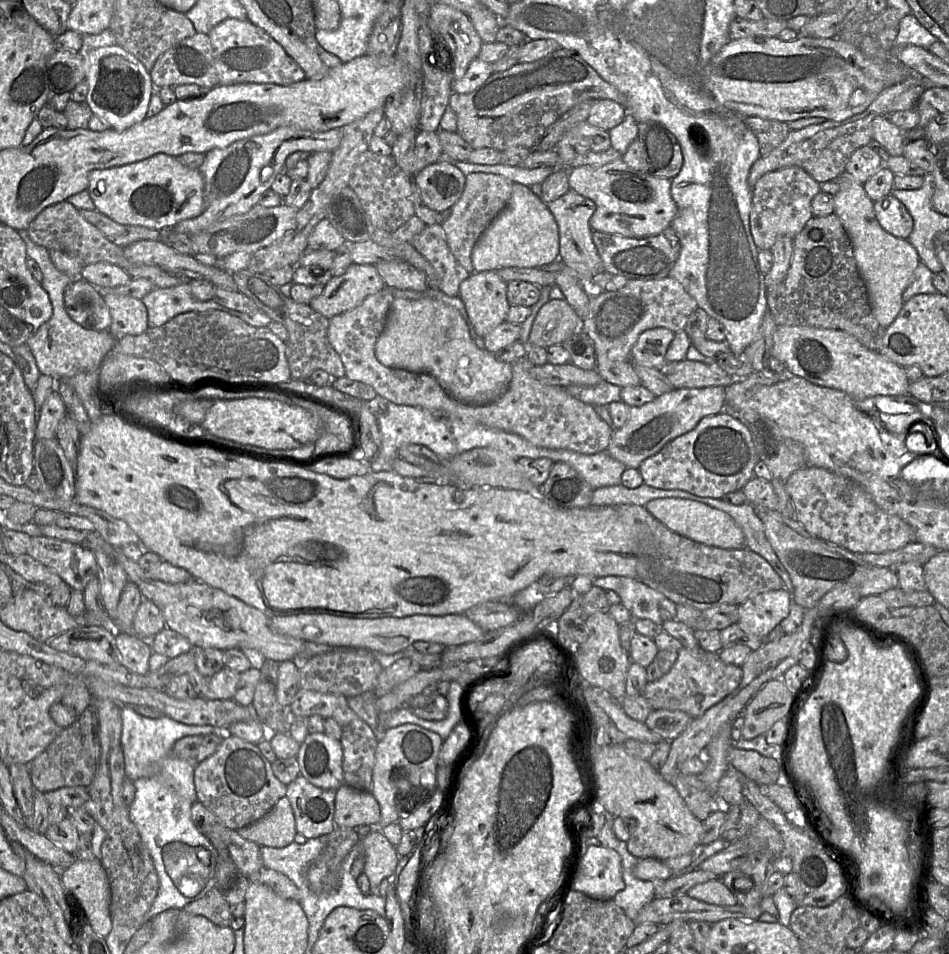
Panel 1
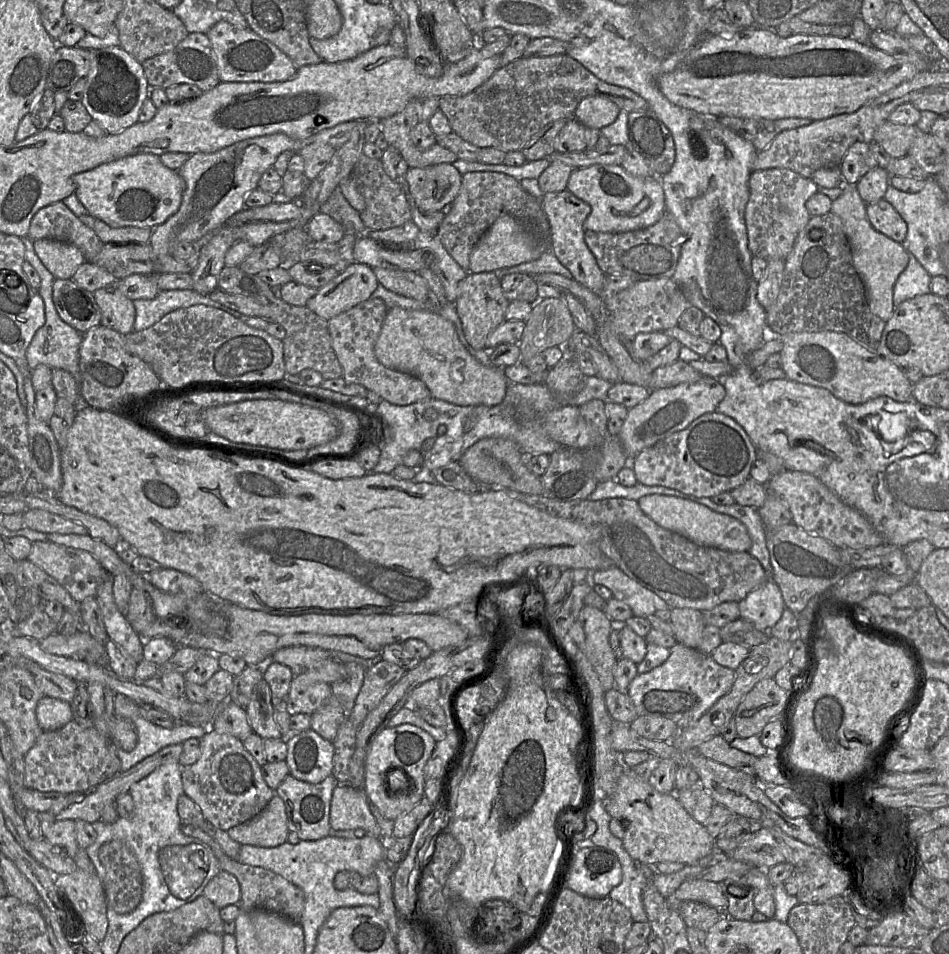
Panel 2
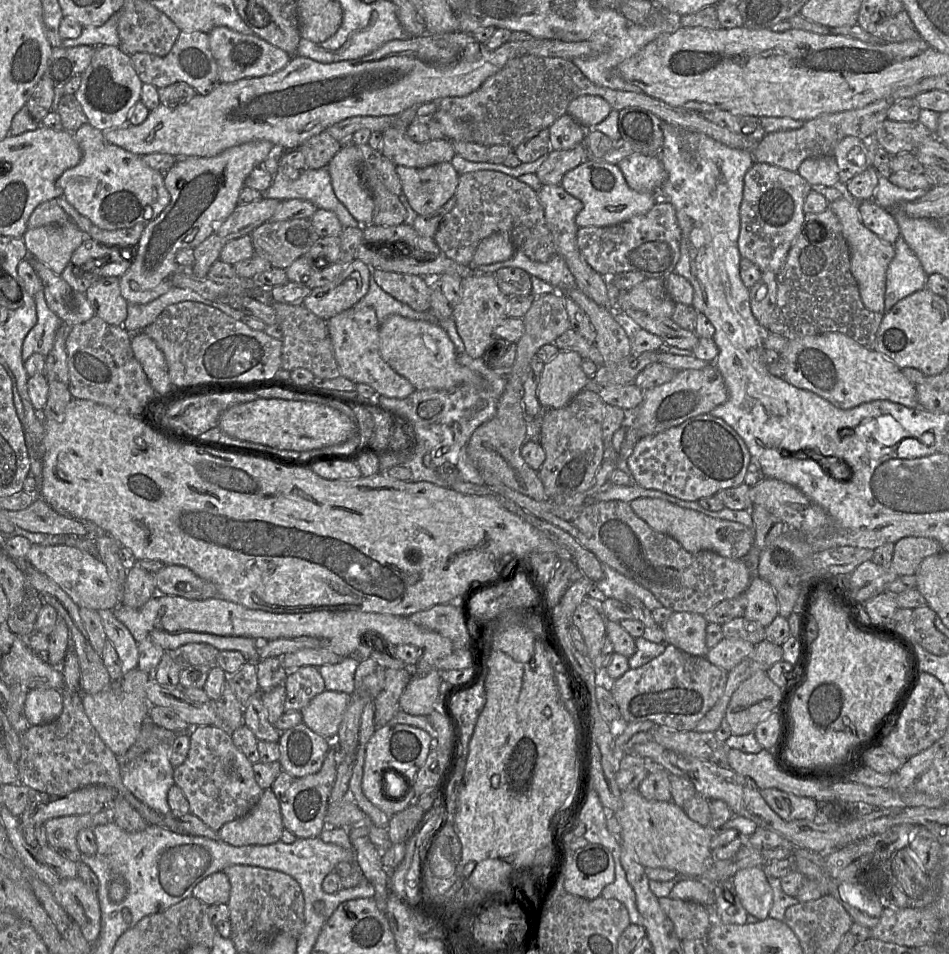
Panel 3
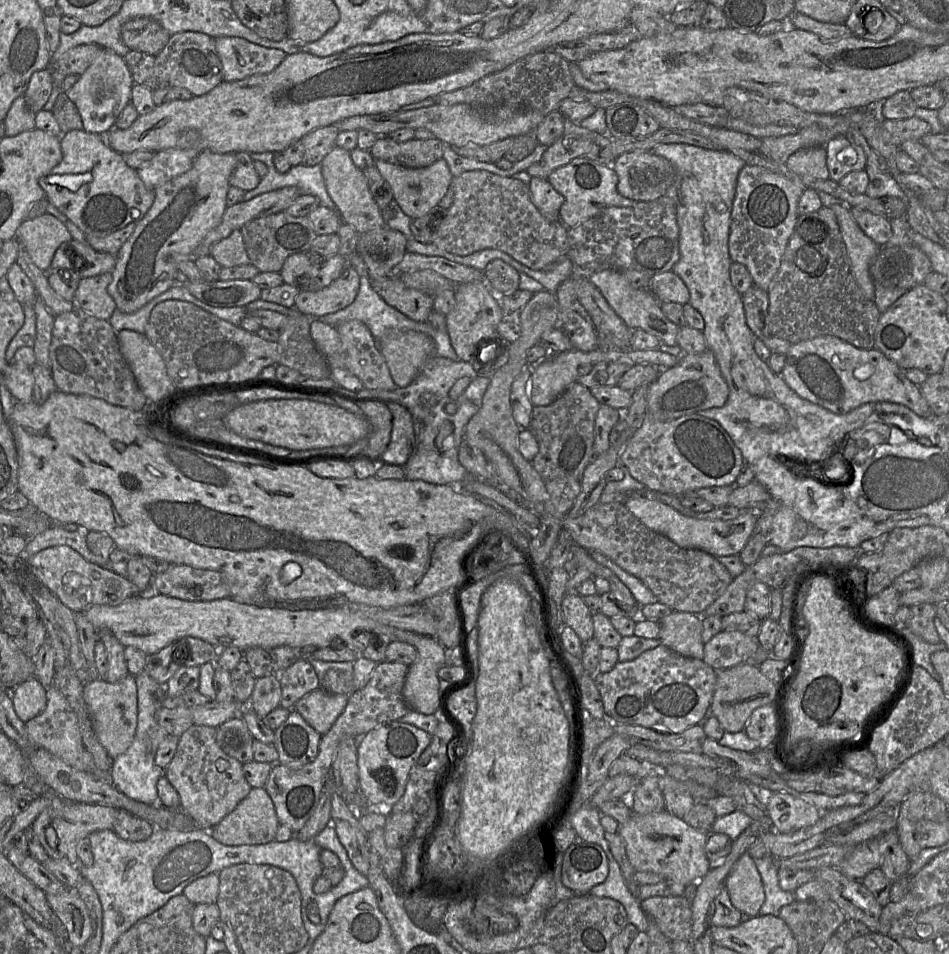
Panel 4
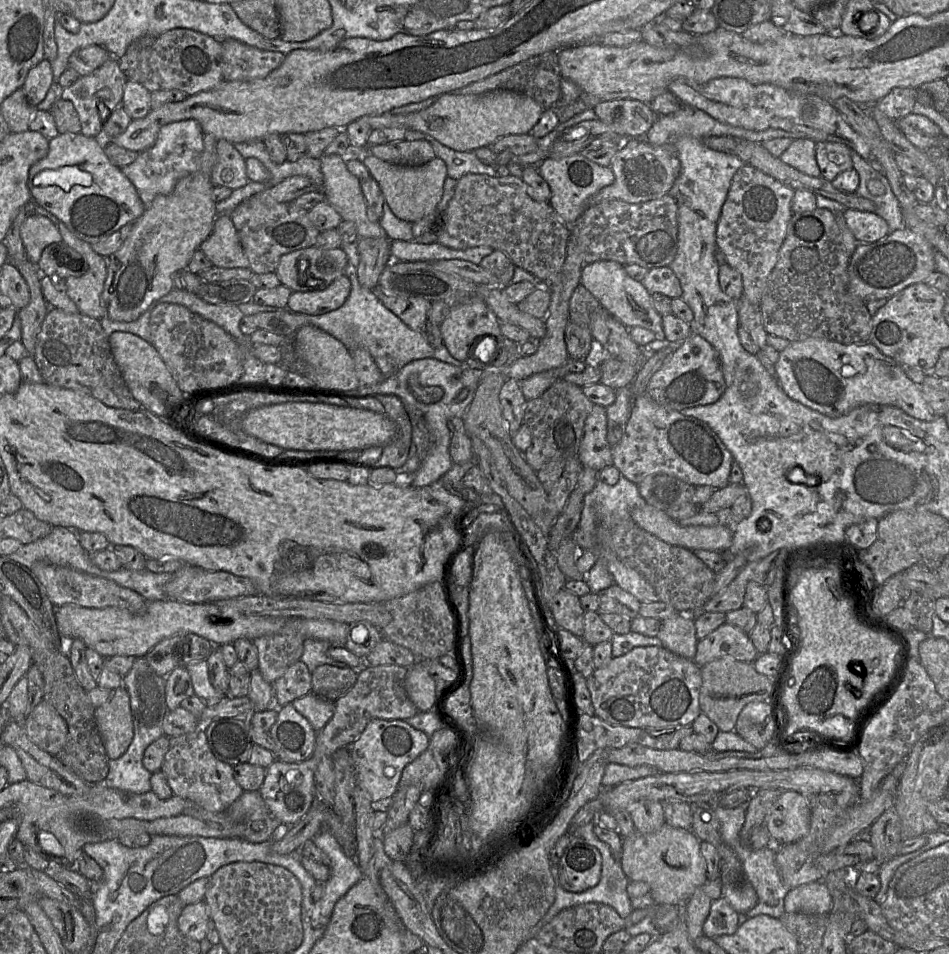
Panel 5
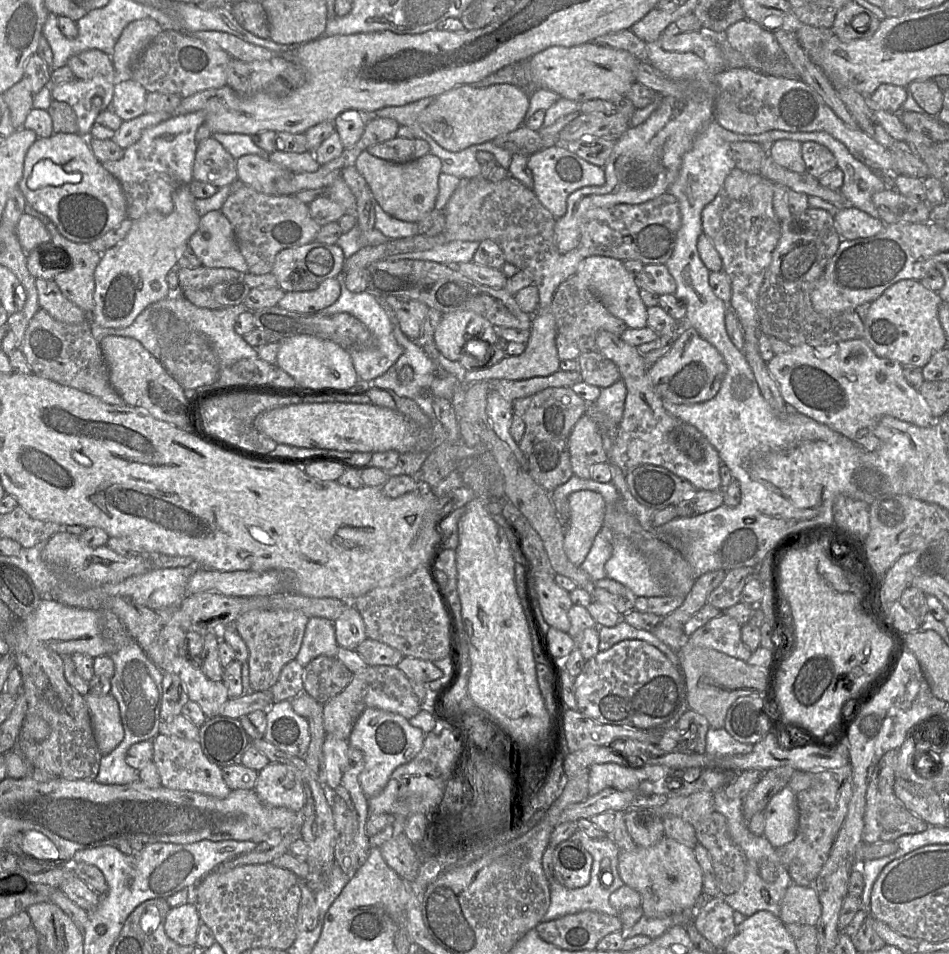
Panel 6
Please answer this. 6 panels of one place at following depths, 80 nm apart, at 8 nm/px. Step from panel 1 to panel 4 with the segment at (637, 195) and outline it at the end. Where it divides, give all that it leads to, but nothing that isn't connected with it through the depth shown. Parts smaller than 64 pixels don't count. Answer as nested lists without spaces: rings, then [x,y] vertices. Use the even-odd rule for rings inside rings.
[[[578,157],[568,164],[557,168],[547,180],[563,196],[560,208],[560,221],[567,228],[575,227],[601,214],[609,207],[629,207],[635,201],[626,198],[617,191],[618,176],[612,166],[602,165],[586,157]]]

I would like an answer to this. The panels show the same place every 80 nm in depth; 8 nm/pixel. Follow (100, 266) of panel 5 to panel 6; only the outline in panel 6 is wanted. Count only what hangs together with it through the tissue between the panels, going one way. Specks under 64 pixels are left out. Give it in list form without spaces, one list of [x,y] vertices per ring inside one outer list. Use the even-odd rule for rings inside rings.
[[[26,204],[24,213],[38,218],[49,231],[51,235],[51,243],[67,252],[68,258],[70,259],[70,263],[67,264],[68,268],[65,271],[58,273],[53,278],[53,280],[60,288],[62,294],[67,299],[79,306],[82,310],[84,310],[87,313],[88,318],[89,314],[94,308],[94,273],[97,265],[101,260],[101,254],[92,249],[89,243],[76,243],[62,236],[53,224],[53,222],[47,216],[38,212],[30,205]]]

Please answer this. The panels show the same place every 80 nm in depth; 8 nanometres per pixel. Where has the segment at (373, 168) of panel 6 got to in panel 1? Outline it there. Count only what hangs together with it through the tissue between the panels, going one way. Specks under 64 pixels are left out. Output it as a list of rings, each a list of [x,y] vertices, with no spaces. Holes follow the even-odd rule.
[[[436,162],[413,175],[424,204],[430,209],[443,212],[461,197],[466,176],[450,162]]]

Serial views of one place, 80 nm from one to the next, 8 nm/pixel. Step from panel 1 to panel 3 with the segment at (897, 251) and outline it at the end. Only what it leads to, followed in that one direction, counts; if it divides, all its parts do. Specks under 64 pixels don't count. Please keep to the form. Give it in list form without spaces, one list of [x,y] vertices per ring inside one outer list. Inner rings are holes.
[[[844,196],[829,203],[829,208],[836,214],[842,225],[842,232],[850,249],[851,272],[857,281],[865,307],[870,311],[884,314],[886,312],[884,304],[886,273],[895,256],[895,249],[893,244],[880,239],[865,227],[860,218],[858,204],[859,201],[852,196]]]

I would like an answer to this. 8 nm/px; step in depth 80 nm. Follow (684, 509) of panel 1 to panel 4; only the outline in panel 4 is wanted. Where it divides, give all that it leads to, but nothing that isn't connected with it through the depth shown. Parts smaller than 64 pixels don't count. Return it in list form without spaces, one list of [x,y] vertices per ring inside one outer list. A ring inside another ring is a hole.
[[[630,496],[625,505],[649,529],[666,536],[679,547],[702,550],[716,557],[739,555],[752,537],[758,519],[758,513],[752,509],[741,509],[738,517],[727,521],[691,518],[644,496]]]

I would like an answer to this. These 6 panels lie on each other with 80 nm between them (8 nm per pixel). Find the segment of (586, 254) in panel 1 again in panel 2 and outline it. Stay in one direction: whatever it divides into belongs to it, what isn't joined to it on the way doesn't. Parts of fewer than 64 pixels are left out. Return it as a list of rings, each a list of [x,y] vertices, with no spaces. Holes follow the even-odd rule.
[[[551,192],[540,198],[550,226],[550,249],[559,262],[572,274],[572,278],[595,294],[603,294],[605,274],[584,240],[583,224],[591,212],[591,207],[571,192]]]

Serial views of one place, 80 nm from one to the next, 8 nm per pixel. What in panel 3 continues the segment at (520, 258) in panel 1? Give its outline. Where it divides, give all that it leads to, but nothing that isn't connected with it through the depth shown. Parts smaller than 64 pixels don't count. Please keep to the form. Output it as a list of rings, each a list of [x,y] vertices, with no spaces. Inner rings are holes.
[[[496,232],[479,243],[469,267],[473,271],[480,266],[503,262],[509,260],[515,252],[509,236]]]

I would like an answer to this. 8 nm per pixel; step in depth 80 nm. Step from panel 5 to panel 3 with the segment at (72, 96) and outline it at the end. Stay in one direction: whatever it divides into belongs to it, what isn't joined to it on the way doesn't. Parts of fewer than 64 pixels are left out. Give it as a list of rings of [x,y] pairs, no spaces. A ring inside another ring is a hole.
[[[100,46],[89,67],[81,74],[79,89],[74,94],[88,119],[88,124],[107,131],[128,125],[129,113],[140,102],[143,82],[131,61],[131,56],[119,47]]]

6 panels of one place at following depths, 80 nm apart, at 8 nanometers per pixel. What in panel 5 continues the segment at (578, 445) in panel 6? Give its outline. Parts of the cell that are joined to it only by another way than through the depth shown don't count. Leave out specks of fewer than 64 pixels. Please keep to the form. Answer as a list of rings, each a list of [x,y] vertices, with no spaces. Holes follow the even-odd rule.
[[[596,404],[584,426],[578,459],[583,467],[600,471],[612,465],[612,446],[607,441],[606,407]]]

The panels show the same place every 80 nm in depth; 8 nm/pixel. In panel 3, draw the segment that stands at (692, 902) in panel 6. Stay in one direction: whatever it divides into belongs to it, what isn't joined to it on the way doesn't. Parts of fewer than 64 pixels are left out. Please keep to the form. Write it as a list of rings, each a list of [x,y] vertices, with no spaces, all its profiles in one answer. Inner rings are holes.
[[[637,789],[621,792],[621,799],[622,806],[614,813],[621,826],[619,839],[641,865],[675,870],[687,878],[700,878],[712,864],[712,832],[691,820],[674,802],[647,800]]]

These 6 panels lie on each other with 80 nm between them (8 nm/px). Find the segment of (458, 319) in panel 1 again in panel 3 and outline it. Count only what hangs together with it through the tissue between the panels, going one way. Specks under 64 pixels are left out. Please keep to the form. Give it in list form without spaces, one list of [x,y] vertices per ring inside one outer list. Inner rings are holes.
[[[391,315],[380,325],[379,351],[382,359],[399,375],[406,378],[416,390],[450,390],[460,385],[487,387],[487,380],[479,373],[461,365],[455,346],[440,326],[401,315]]]

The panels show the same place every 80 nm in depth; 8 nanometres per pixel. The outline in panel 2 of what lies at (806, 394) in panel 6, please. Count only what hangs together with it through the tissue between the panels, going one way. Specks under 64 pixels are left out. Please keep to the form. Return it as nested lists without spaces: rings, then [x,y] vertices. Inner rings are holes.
[[[836,331],[788,333],[781,337],[783,348],[779,352],[781,368],[786,378],[830,391],[838,399],[853,405],[863,404],[880,396],[890,397],[898,402],[912,399],[913,384],[903,370],[890,360],[869,350],[849,335]]]

